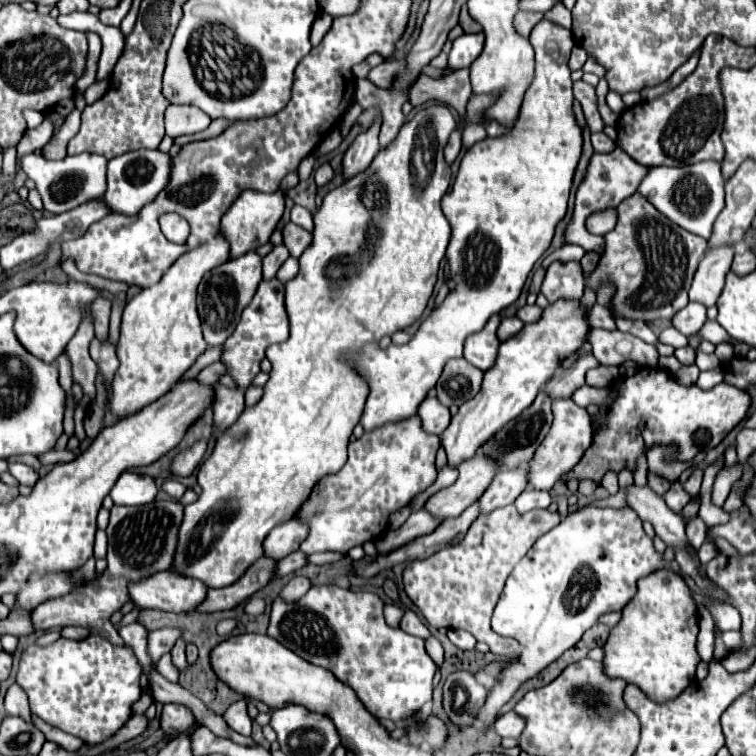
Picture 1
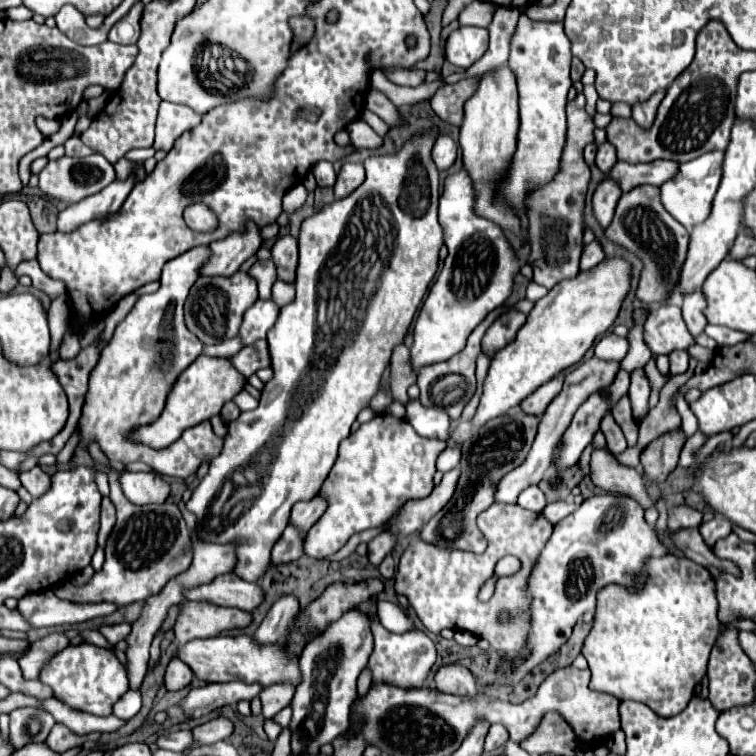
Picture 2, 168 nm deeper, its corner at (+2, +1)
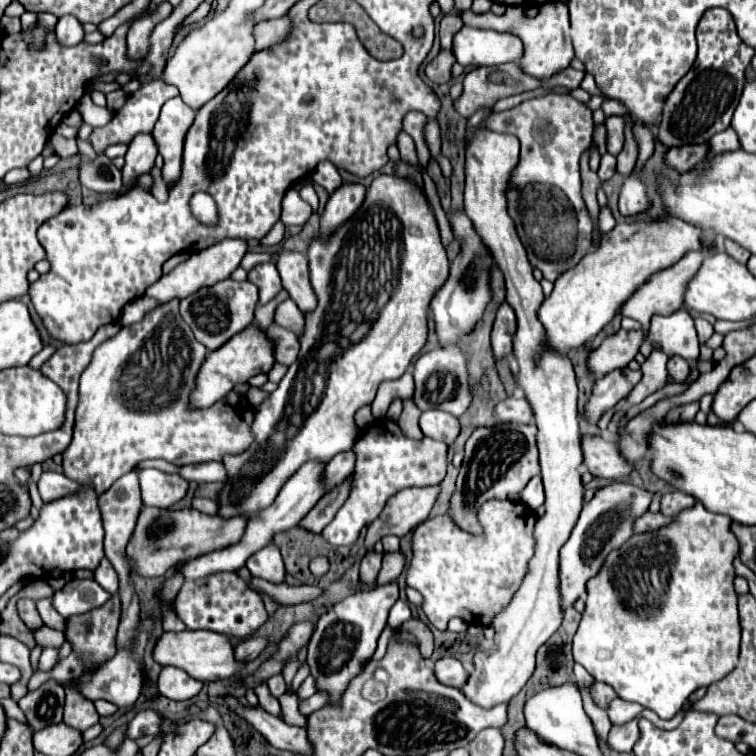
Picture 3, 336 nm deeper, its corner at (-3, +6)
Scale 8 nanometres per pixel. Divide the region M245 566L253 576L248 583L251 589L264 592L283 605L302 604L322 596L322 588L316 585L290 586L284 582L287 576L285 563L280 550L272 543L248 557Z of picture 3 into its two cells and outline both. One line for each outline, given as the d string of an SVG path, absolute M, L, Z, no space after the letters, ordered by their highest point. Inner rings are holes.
M272 543L248 557L245 566L253 578L263 579L269 583L283 583L287 576L280 550Z
M252 578L248 583L253 591L261 591L271 596L276 602L286 606L314 601L322 596L322 588L313 584L290 586L285 582L280 584L269 583L263 579Z

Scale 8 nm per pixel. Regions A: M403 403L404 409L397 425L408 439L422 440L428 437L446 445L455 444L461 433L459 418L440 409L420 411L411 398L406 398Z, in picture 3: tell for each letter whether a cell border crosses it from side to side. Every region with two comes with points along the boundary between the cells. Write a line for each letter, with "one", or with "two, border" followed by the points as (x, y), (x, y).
A: two, border (423, 412), (418, 418), (418, 426), (424, 436)

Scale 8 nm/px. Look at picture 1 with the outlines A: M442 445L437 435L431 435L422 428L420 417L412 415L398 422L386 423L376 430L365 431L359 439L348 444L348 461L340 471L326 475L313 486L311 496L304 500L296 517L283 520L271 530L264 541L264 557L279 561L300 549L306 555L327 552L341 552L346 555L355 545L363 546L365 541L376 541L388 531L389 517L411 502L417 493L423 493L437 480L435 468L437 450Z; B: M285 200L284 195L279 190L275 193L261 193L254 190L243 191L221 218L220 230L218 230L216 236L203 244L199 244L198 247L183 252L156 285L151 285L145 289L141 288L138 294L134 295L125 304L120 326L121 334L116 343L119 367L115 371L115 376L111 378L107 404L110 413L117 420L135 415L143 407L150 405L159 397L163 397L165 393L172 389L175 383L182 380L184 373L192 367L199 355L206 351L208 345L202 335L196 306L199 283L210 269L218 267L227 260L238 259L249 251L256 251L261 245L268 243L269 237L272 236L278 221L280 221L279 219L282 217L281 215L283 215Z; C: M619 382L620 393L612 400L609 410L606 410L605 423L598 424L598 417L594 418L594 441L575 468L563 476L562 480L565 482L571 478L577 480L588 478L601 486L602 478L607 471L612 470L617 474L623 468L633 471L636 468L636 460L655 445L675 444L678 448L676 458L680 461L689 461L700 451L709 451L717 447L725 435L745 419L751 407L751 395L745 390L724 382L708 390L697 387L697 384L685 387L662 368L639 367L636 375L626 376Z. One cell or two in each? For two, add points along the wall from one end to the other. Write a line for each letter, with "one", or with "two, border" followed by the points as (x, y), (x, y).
A: two, border (296, 517), (303, 520), (308, 528), (307, 536), (299, 546), (300, 548)
B: two, border (219, 230), (229, 245), (229, 259)
C: one

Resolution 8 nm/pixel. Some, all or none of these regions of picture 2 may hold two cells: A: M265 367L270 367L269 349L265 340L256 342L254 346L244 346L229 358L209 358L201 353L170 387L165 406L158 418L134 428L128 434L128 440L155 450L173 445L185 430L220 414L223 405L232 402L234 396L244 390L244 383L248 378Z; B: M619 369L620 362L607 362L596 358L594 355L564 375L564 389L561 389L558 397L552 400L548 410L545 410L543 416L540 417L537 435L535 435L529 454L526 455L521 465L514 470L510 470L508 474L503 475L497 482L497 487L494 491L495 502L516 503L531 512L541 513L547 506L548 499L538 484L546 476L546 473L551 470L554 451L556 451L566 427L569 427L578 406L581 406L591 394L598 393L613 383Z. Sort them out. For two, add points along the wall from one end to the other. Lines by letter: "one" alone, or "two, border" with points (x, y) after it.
A: two, border (228, 358), (229, 363), (247, 379)
B: two, border (537, 485), (530, 485), (526, 488), (517, 497), (516, 502)

